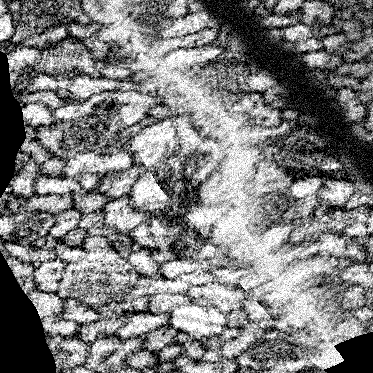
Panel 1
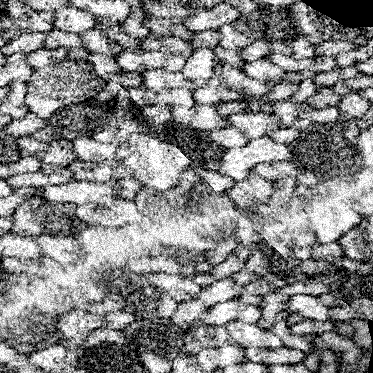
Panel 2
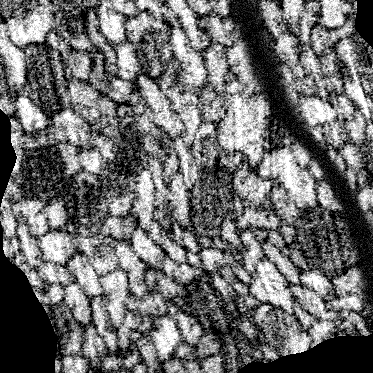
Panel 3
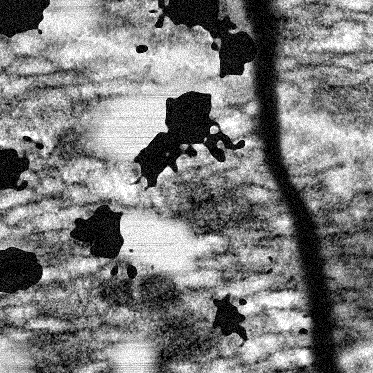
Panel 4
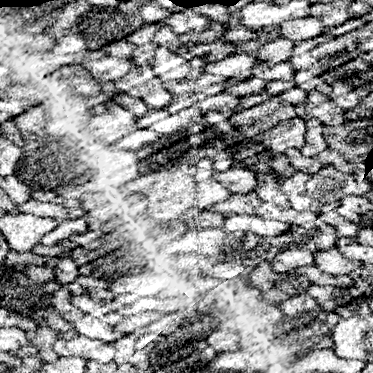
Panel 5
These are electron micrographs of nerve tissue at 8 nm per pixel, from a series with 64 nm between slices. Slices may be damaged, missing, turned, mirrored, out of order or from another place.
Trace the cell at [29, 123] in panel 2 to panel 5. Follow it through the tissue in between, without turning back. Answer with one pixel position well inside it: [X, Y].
[313, 166]

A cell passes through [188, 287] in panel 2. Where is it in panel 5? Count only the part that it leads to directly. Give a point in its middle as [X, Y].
[138, 325]

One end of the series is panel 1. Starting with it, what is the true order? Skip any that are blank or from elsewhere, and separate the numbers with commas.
1, 4, 5, 3, 2

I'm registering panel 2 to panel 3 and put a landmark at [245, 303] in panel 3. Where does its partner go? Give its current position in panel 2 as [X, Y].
[330, 254]

